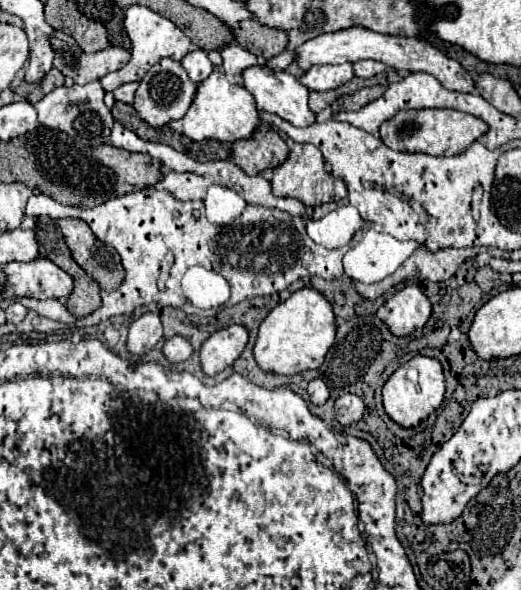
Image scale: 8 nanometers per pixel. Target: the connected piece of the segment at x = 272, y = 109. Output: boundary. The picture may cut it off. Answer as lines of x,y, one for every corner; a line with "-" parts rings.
258,63
242,71
242,85
254,95
258,111
274,113
296,127
306,127
314,123
314,113
308,109
308,89
294,75
286,71
272,71
266,63

